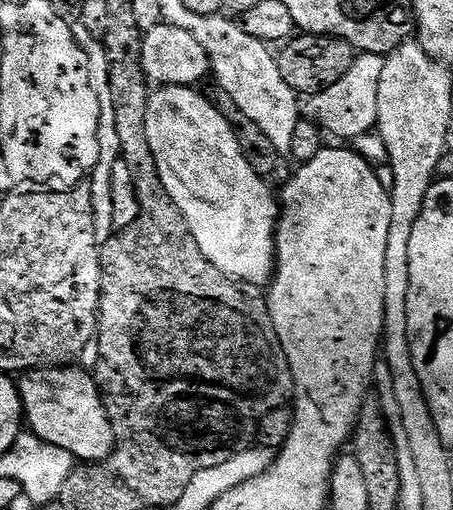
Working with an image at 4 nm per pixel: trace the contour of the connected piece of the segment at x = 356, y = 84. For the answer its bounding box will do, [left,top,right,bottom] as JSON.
[314,52,385,141]

